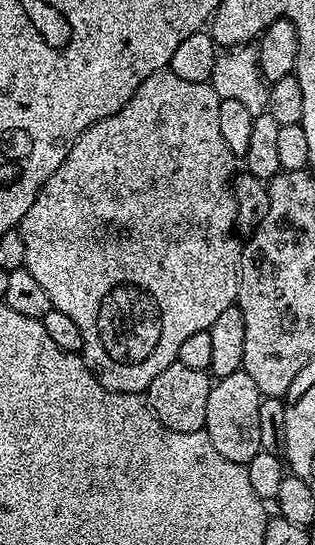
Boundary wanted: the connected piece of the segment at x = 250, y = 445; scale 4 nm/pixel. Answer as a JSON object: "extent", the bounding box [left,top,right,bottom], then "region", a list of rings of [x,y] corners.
{"extent":[203,370,262,464],"region":[[[244,370],[235,374],[227,374],[227,378],[217,380],[207,394],[207,418],[203,429],[206,437],[215,450],[229,464],[249,464],[255,454],[259,454],[260,442],[260,404],[262,402],[259,386]]]}

